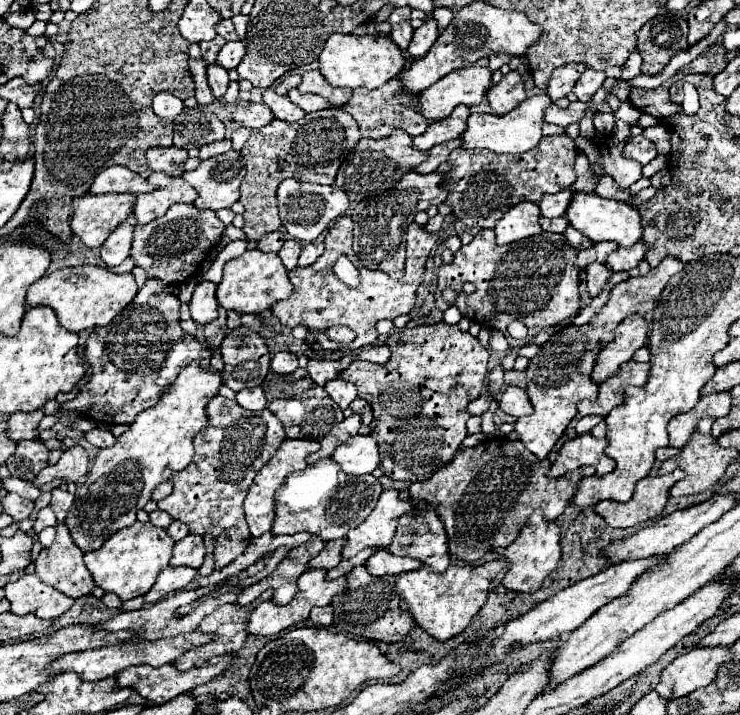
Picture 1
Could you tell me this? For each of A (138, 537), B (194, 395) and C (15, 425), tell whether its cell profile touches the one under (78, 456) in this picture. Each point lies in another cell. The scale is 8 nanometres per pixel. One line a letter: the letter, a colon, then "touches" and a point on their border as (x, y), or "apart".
A: apart
B: touches (87, 472)
C: apart

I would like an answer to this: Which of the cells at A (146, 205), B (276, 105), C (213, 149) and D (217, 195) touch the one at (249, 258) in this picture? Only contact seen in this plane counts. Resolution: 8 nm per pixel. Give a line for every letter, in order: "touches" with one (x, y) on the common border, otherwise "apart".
A: apart
B: apart
C: apart
D: apart

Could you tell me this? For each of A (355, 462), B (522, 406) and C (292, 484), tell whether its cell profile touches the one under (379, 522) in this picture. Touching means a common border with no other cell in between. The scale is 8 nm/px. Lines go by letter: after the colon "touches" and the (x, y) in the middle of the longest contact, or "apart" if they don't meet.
A: apart
B: apart
C: touches (365, 517)

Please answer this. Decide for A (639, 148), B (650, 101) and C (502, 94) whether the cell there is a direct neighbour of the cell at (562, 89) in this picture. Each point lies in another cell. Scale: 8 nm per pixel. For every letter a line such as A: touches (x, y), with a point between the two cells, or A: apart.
A: apart
B: apart
C: apart

